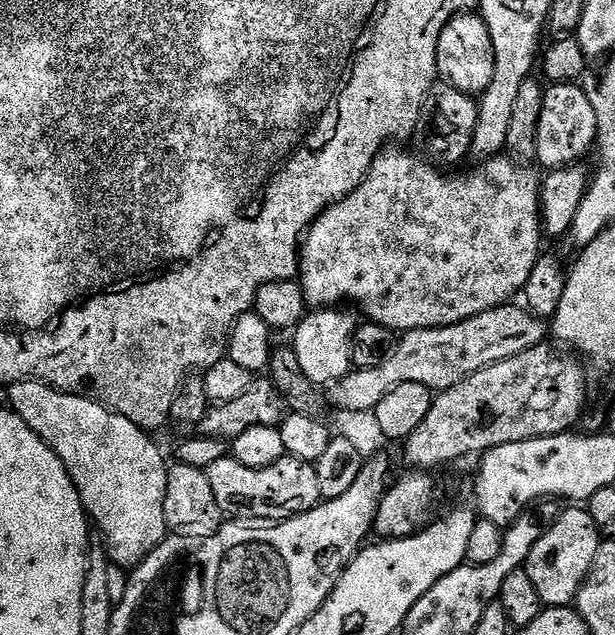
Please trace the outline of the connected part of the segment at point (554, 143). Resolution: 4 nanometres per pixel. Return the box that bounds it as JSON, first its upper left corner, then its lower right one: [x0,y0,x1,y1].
[537,84,597,170]

